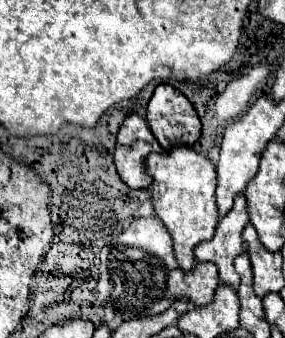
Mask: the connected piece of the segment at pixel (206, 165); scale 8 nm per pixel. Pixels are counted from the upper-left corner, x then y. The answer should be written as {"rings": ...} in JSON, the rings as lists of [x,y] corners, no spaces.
{"rings":[[[175,146],[173,150],[163,154],[149,154],[147,168],[153,174],[153,184],[149,190],[153,196],[155,214],[163,220],[173,238],[175,258],[179,266],[185,272],[189,272],[195,266],[193,248],[199,242],[213,238],[213,232],[219,222],[217,220],[219,210],[215,204],[217,188],[215,164],[205,154],[199,154],[189,146]]]}

